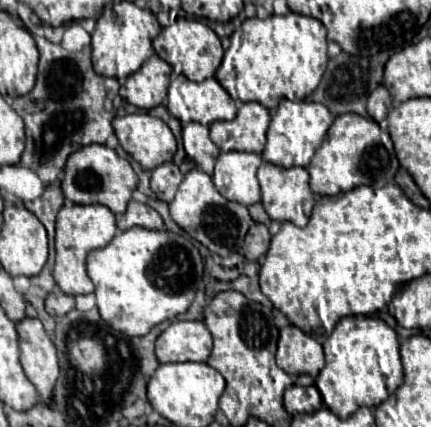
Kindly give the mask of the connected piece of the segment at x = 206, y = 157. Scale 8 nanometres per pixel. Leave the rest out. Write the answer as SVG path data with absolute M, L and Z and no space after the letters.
M187 123L183 127L183 145L187 155L203 169L207 175L213 175L213 165L219 155L219 147L209 139L209 127L201 123Z

